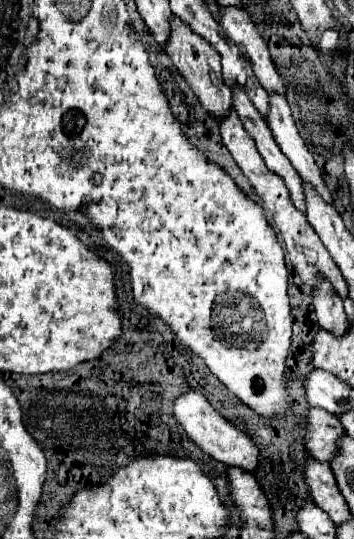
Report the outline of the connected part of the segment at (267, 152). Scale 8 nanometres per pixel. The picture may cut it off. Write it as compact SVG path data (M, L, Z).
M236 92L236 96L232 96L232 100L234 100L234 110L238 112L248 134L254 138L256 148L258 148L260 156L264 158L268 170L272 170L274 174L278 174L284 180L284 186L288 188L288 196L290 196L292 204L300 212L306 214L306 196L302 190L302 180L300 180L300 176L296 176L296 170L292 168L292 164L288 164L288 158L280 152L268 124L252 108L252 104L248 104L248 96L244 96L244 92Z

